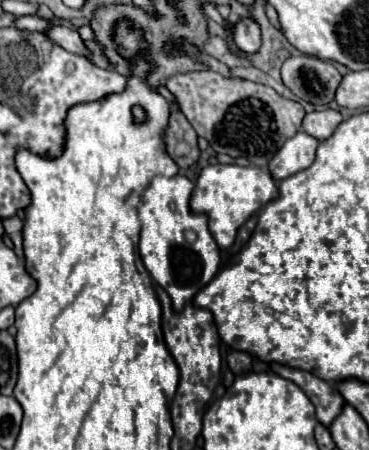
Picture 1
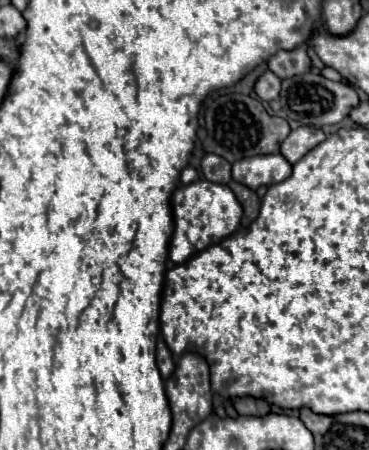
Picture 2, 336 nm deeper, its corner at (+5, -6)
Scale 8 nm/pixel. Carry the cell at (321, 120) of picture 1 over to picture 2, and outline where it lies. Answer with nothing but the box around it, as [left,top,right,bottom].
[280,126,324,162]

